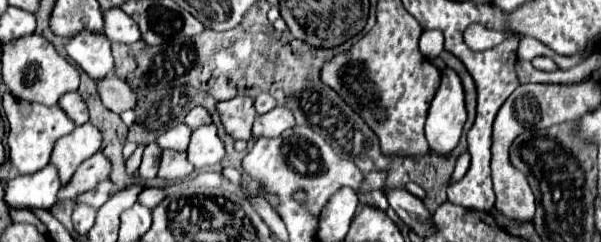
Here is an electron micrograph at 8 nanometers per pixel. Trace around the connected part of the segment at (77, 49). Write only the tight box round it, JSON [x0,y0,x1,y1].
[65,29,113,79]

